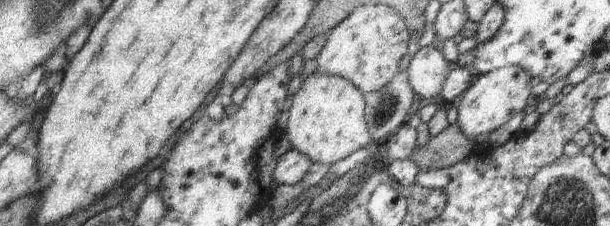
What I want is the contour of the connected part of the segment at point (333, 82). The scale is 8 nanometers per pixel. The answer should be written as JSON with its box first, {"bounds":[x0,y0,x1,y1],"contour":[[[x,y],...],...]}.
{"bounds":[285,73,374,167],"contour":[[[318,73],[305,75],[292,101],[285,136],[293,150],[308,156],[313,163],[329,167],[354,151],[370,147],[374,140],[366,124],[365,95],[349,80]]]}

